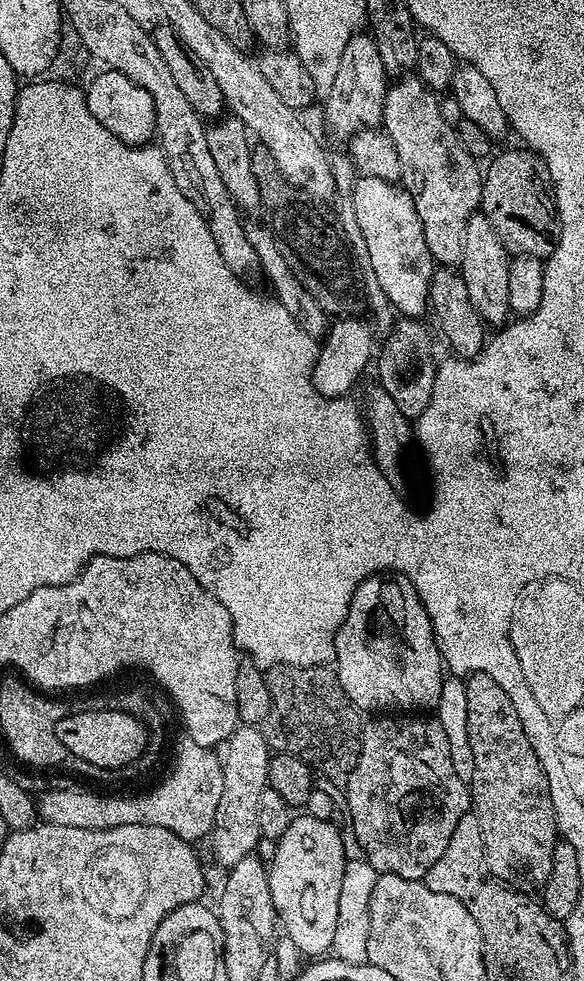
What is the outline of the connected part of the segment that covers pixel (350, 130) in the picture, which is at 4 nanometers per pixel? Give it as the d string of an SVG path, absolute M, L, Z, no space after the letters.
M357 34L346 42L346 50L340 53L338 74L334 74L334 86L326 90L324 120L336 136L350 138L363 128L380 128L384 119L384 103L390 77L384 72L382 54L374 46L371 35Z

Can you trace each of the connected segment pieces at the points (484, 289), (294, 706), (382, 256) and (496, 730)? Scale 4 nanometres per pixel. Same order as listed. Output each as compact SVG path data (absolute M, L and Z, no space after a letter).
M483 214L471 216L466 222L466 238L462 238L462 258L458 265L460 277L466 282L470 302L483 318L485 325L504 326L513 315L510 310L510 253L498 238L490 218Z
M346 614L338 618L332 631L332 652L328 660L312 664L291 664L277 660L267 673L270 686L270 714L262 725L269 749L273 753L294 754L306 762L313 773L325 776L343 785L354 770L358 760L363 759L364 737L374 724L394 723L397 710L394 706L370 706L355 704L346 694L345 678L340 669L340 641L346 629Z
M360 176L352 188L352 201L356 215L358 236L364 239L364 248L368 251L368 264L372 267L375 282L385 291L386 298L393 304L397 313L404 318L420 318L430 308L428 291L432 285L434 261L426 246L426 238L422 234L422 222L418 218L418 210L414 210L414 202L410 194L405 192L399 183L382 182L382 178Z
M473 672L471 676L464 680L464 685L466 686L466 730L470 730L470 750L474 750L474 778L470 781L471 807L478 818L478 826L482 826L484 857L492 873L503 884L507 884L509 888L516 889L517 892L532 894L535 893L535 888L536 891L543 889L546 878L550 878L550 862L554 858L554 846L558 842L556 815L554 814L554 806L550 802L548 779L538 762L539 755L534 754L532 740L526 738L526 730L522 730L522 721L518 718L518 710L514 706L514 702L510 702L509 696L506 695L506 690L502 690L502 686L498 686L498 682L494 682L494 678L490 678L490 674L482 674L481 672Z

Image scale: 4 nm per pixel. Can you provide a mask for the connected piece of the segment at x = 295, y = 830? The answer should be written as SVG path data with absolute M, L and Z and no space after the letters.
M307 814L297 815L290 822L286 834L275 841L276 853L272 856L272 864L267 865L270 882L270 898L276 907L283 935L298 946L301 957L320 958L331 949L334 942L334 926L338 926L338 893L342 891L342 870L346 863L344 856L344 840L335 828L332 820L319 821Z

